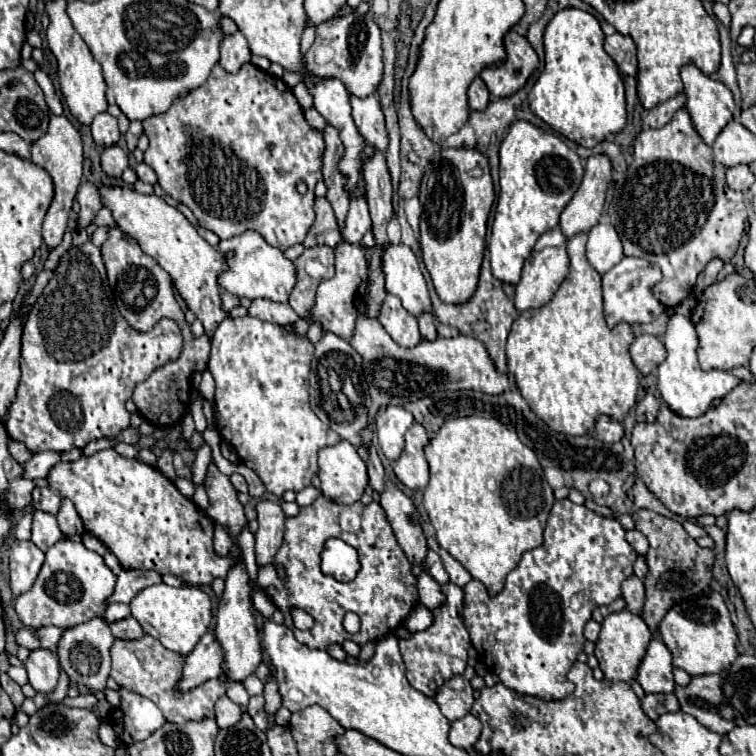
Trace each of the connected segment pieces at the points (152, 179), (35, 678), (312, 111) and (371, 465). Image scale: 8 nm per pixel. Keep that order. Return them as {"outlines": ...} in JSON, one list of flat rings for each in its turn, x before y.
{"outlines":[[[139,163,135,171,137,171,137,177,139,177,143,183,149,183,149,185,155,185,155,183,157,183,157,175,155,175,155,171,153,171,149,165]],[[47,649,31,651,29,659,25,661,25,667,29,673,29,683,37,693,49,695,55,691,59,679,59,663,51,651]],[[315,107,305,109,305,119,307,119,307,123,309,123,311,127,315,127,315,129,319,129,319,131,323,131,323,127,325,127,325,123,327,123]],[[370,446,369,449,369,460,367,462,367,470,369,486,378,493,381,493,384,487,385,471,376,449,372,449,372,446]]]}

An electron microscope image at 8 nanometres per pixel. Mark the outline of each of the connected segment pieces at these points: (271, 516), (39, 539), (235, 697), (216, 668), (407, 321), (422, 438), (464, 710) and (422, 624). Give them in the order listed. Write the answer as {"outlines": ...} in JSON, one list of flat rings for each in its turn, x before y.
{"outlines":[[[261,501,257,505,259,529,255,533,255,555,257,563,273,563,273,555,281,547,285,533,285,513,275,501]],[[35,511,33,513,33,533,31,541,41,549,47,551,51,545,55,545,61,539,61,531,57,525,57,519,45,511]],[[221,677,221,681,223,681,223,685,225,685,227,697,229,697,233,703,237,703,237,705,241,705,241,707,247,707,249,695,247,695,245,687,243,687,241,683,235,683,235,681,231,681,231,683,229,683,229,679,223,679,223,677]],[[213,631,205,633,195,649,183,657,183,673,177,681,175,691,187,693,207,679,217,679,221,675,221,647,213,637]],[[387,295,377,319,395,343,399,343,403,347,415,347,421,341,421,335,417,329,417,319,411,317,401,307,401,301,395,295]],[[413,423,413,427,405,435,405,449,397,461,393,461,393,471,397,479,409,489,425,489,429,481,429,469,423,455,423,447,429,441,427,431]],[[463,679,463,683,465,683,465,687,463,687,461,691,457,691,457,689,453,689,451,683,447,681,447,683,439,689,439,693,437,693,437,697,435,697,435,703,439,705,441,713,443,713,449,721,455,721,455,719,465,717,465,715,471,711,471,707,473,707,473,701,475,701,475,699,473,699,473,687,471,687,471,683,465,681,465,679]],[[415,605,413,615,409,615,405,621,405,627,411,633,419,633,419,631,425,631,427,623,431,623,431,621,433,621,433,613,425,605]]]}

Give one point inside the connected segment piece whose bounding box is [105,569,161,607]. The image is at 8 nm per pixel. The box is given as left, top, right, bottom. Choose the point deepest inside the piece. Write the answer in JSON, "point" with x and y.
{"point":[129,583]}

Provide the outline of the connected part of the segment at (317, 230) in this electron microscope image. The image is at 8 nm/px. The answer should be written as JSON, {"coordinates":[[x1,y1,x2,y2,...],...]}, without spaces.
{"coordinates":[[321,197,315,199,315,223,309,229,303,247,317,247,317,245,329,245,329,247,337,247,343,241,343,233,337,225,337,217,333,215,333,207,331,203]]}

